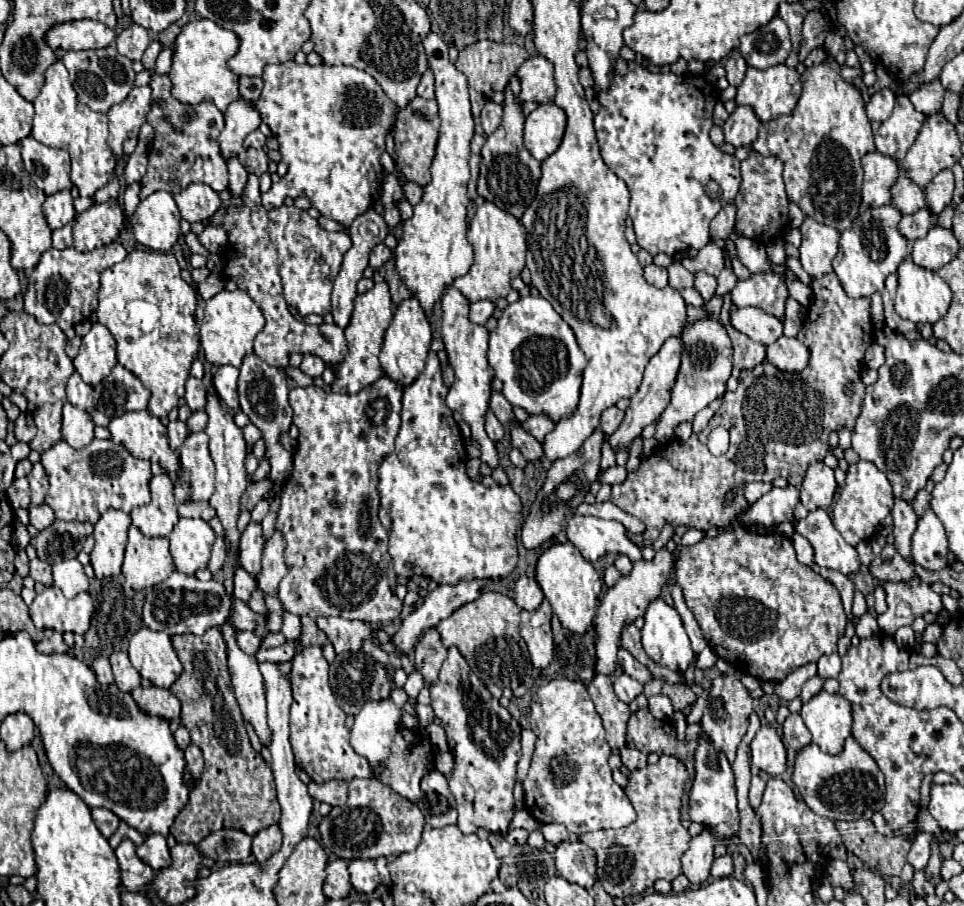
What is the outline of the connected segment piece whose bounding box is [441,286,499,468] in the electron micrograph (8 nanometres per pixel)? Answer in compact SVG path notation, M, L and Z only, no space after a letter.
M449 286L445 290L445 294L441 298L441 306L443 306L441 334L443 334L443 342L445 342L449 362L455 370L455 384L449 388L445 404L453 412L459 412L463 416L463 420L471 426L471 436L481 446L481 462L485 462L489 468L497 468L499 466L499 454L495 450L493 440L489 440L489 436L483 428L485 414L489 412L491 380L495 376L489 362L487 362L487 356L485 356L487 342L489 342L489 332L487 332L485 326L473 324L469 320L469 300L465 300L465 296L461 296L461 292L457 292L453 286Z

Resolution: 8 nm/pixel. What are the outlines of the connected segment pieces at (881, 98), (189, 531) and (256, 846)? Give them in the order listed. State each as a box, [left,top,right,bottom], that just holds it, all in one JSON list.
[[867,88,895,122],[169,518,215,574],[253,826,281,864]]

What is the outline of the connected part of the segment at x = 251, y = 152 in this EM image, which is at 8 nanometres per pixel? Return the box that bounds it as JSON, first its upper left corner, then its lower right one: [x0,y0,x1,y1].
[241,148,269,176]

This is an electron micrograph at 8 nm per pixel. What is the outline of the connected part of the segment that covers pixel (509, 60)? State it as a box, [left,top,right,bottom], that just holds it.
[455,40,531,116]

